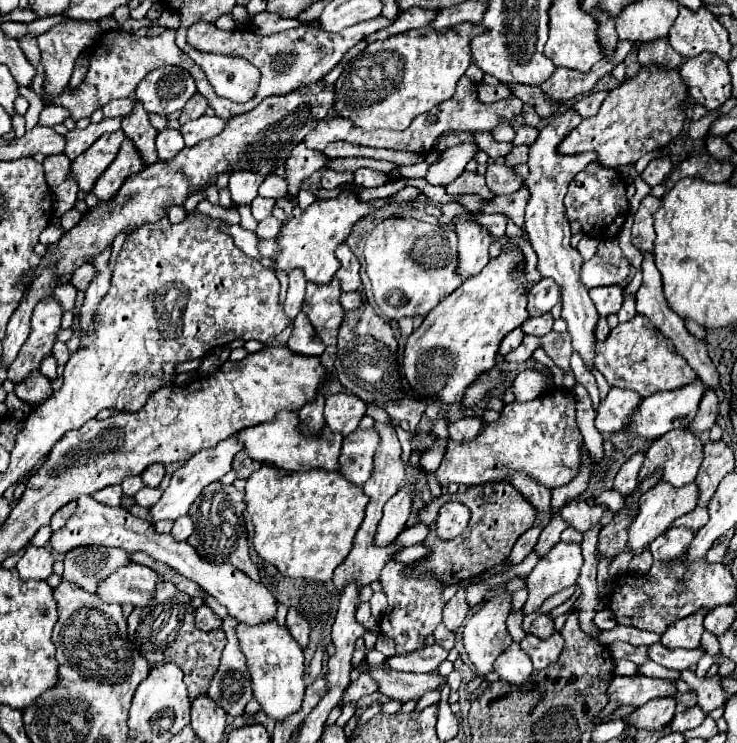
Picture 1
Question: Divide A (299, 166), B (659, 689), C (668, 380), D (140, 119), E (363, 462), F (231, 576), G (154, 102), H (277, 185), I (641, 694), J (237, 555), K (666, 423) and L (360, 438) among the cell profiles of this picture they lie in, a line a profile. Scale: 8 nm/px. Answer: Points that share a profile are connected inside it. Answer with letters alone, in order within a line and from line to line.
A
B I
C
D
E L
F
G
H
J
K

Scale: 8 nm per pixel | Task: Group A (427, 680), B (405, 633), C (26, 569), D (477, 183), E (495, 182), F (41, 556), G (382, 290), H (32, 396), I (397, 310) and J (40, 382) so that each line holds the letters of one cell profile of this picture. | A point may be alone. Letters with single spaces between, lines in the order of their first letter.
A
B
C F
D
E
G I
H J

